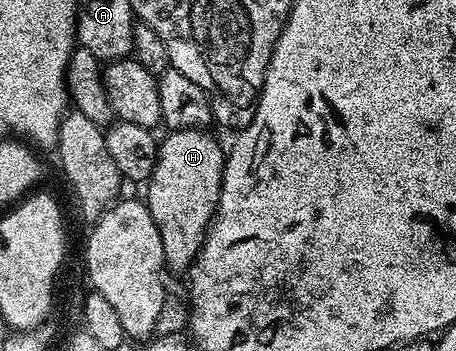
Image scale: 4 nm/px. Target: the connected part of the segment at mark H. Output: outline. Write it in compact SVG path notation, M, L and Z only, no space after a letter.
M175 128L165 133L166 137L161 137L158 146L158 157L156 158L156 166L152 170L148 183L145 185L146 196L144 195L144 203L146 208L152 214L152 218L156 222L156 230L160 230L160 242L164 242L164 258L166 259L166 268L183 271L189 267L191 260L197 256L199 249L202 248L202 243L206 237L206 232L210 228L210 223L214 221L214 211L218 208L220 202L220 190L222 189L222 175L226 169L226 152L224 148L218 145L216 137L206 128Z

